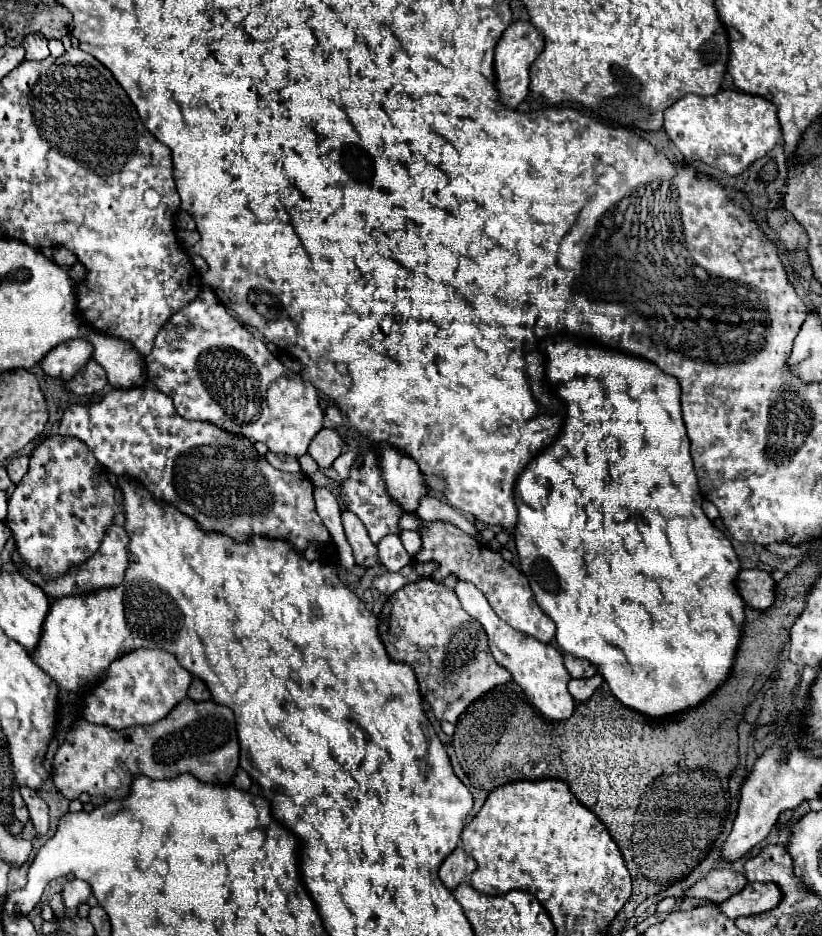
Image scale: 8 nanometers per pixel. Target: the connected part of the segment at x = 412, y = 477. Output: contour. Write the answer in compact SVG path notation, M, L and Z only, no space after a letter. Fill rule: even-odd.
M378 445L378 455L382 455L382 479L386 483L386 491L396 503L406 511L414 513L420 497L426 493L424 475L412 457L400 453L390 445Z

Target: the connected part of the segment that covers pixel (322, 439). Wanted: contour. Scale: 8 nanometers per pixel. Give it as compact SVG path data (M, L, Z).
M322 429L312 439L308 453L320 465L320 469L328 469L328 467L332 467L334 459L340 455L342 445L344 445L344 441L336 429Z

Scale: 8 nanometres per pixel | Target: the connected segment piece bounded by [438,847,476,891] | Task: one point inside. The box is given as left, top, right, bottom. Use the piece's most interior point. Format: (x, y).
(457, 867)

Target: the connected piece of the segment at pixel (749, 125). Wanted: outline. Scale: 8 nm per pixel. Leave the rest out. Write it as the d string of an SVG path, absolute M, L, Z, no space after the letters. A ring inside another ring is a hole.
M720 91L712 97L684 95L684 99L666 109L664 129L688 161L708 163L728 175L744 173L782 139L776 107L764 97L740 91Z

